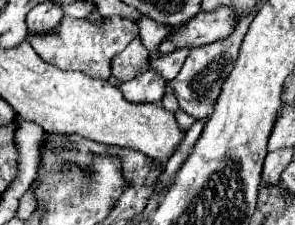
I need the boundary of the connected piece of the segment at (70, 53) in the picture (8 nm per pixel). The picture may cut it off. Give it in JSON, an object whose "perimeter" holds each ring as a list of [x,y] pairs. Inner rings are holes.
{"perimeter":[[[63,17],[63,23],[55,37],[31,37],[27,35],[27,41],[33,45],[33,49],[45,59],[47,63],[63,69],[63,71],[83,71],[89,77],[95,79],[109,79],[111,77],[111,59],[123,51],[137,35],[137,25],[133,21],[125,21],[123,17],[109,17],[103,19],[103,25],[93,25],[87,19],[73,19]]]}

